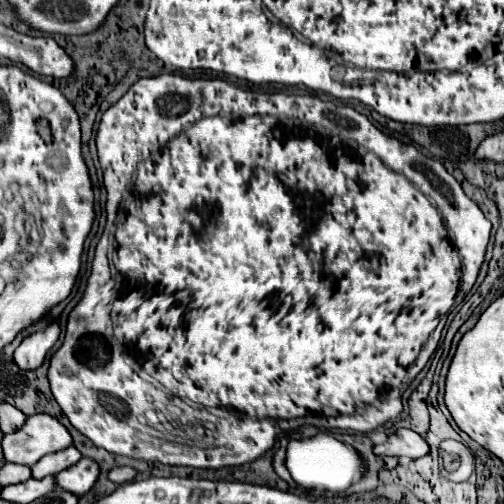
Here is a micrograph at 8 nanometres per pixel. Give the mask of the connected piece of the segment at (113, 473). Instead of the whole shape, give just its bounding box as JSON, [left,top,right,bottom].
[110,466,136,484]

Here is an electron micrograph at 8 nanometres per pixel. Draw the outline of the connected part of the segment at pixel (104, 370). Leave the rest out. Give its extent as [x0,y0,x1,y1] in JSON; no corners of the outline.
[48,73,490,468]

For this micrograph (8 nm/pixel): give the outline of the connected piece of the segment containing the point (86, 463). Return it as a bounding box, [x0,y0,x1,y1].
[56,458,100,496]

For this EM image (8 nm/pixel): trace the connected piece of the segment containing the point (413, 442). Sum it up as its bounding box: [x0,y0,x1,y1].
[374,428,430,458]

